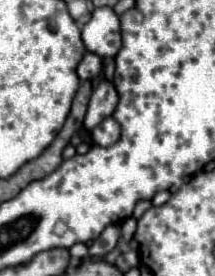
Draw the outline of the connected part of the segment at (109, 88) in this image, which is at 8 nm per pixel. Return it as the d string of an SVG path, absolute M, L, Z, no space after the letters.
M103 79L95 87L95 91L93 91L91 99L89 99L89 109L87 109L87 115L85 115L85 121L83 121L83 129L91 131L105 117L111 117L115 107L117 107L117 101L119 101L119 97L117 97L117 91L115 91L113 83Z

